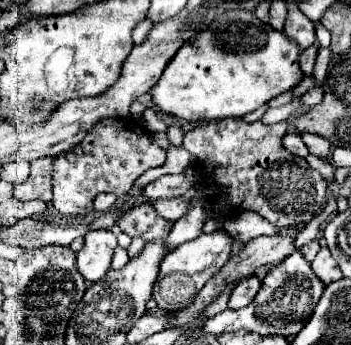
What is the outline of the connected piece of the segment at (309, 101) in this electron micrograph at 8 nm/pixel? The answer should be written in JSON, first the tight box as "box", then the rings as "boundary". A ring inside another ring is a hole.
{"box":[300,86,322,106],"boundary":[[[314,86],[314,88],[308,88],[302,96],[300,96],[300,102],[304,106],[318,106],[322,102],[322,88],[320,86]]]}

